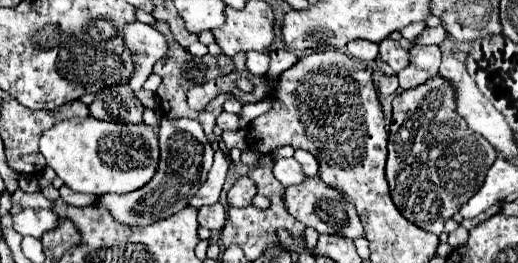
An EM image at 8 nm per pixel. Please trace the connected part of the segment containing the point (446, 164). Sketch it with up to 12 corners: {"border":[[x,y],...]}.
{"border":[[442,76],[400,92],[386,180],[440,234],[482,186],[494,146]]}

